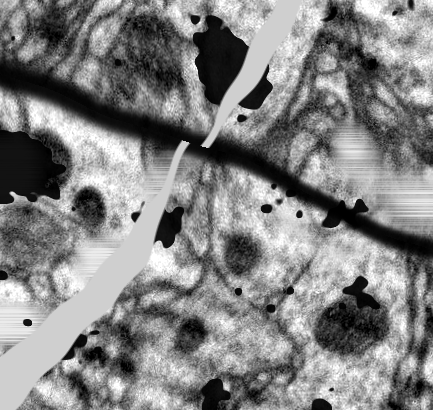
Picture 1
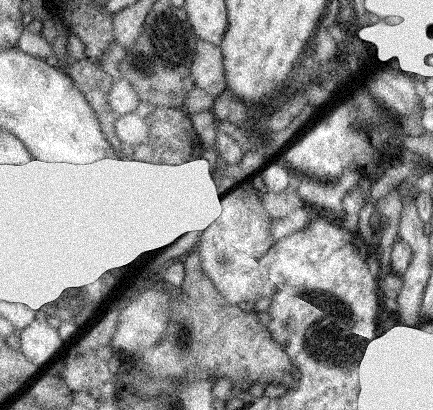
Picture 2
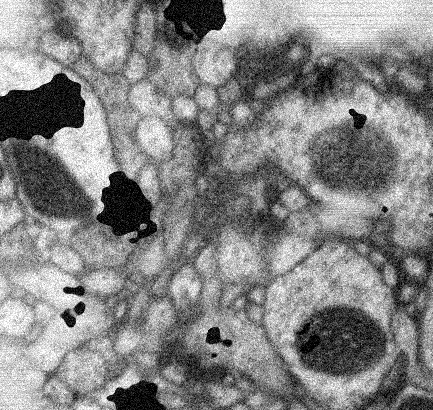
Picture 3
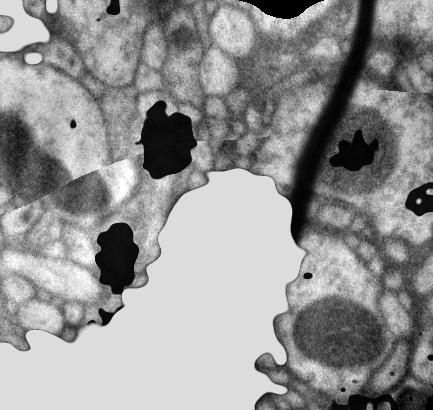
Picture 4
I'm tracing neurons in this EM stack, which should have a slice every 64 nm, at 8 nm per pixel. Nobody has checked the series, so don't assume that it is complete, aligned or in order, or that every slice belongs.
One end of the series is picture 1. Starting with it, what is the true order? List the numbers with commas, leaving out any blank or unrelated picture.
1, 2, 3, 4

